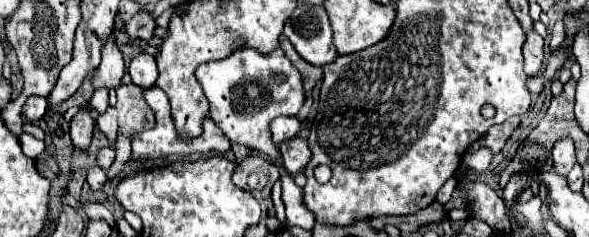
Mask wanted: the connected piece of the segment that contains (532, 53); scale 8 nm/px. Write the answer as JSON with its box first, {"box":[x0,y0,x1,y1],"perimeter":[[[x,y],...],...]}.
{"box":[524,32,544,76],"perimeter":[[[530,32],[524,42],[524,70],[528,76],[534,76],[542,70],[544,64],[544,38],[538,32]]]}

